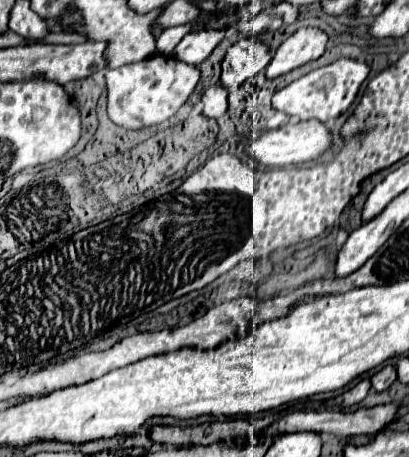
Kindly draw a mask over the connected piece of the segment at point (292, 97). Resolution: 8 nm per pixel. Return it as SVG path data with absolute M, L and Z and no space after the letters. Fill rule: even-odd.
M339 58L323 68L317 68L309 74L305 74L303 78L291 82L289 86L285 86L283 90L273 94L273 108L285 112L287 116L293 116L297 120L319 120L319 122L327 122L333 118L339 118L343 112L347 112L349 104L353 102L353 98L359 92L361 82L367 78L369 74L369 66L365 62L357 62L351 58Z

